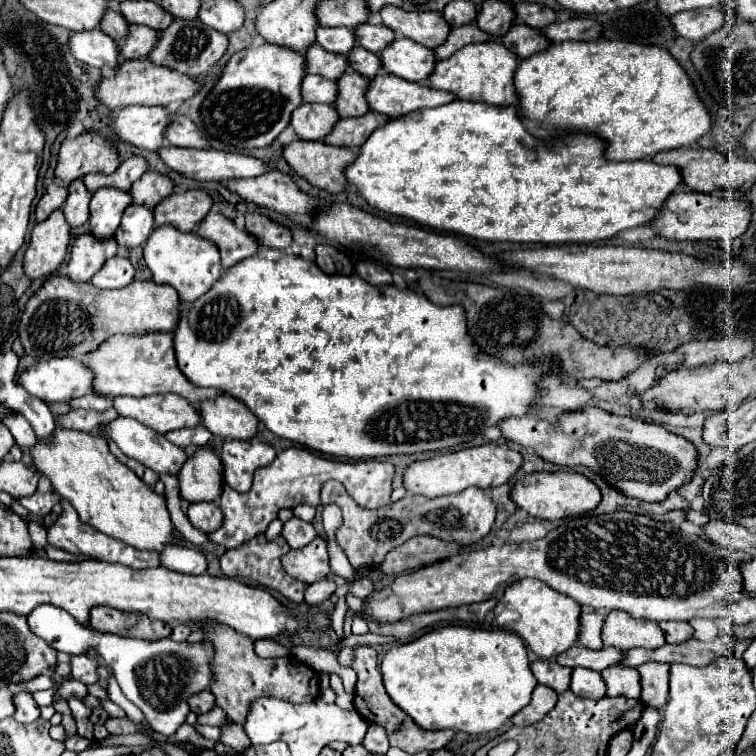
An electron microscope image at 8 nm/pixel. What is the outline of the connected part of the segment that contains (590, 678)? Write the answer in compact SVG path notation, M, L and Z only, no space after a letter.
M575 668L573 680L571 680L571 692L575 692L581 698L603 698L605 696L605 682L599 672L587 670L587 668Z

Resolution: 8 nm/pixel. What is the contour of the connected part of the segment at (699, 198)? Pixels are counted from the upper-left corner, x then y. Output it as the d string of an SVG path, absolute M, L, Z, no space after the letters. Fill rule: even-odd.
M675 192L667 198L661 214L653 228L659 230L661 236L671 240L721 240L725 236L739 238L747 232L751 222L751 202L745 198L729 198L729 196L713 196L703 192Z

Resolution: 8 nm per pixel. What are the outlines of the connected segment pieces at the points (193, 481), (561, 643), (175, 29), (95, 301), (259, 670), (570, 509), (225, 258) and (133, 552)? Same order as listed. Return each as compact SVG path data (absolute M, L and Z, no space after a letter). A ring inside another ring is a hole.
M199 448L177 474L181 498L187 502L215 500L223 488L223 466L211 448Z
M523 578L511 584L493 608L493 626L517 632L539 658L547 660L557 658L567 648L575 646L579 634L579 614L581 606L569 596L551 590L535 578Z
M175 20L167 30L161 32L155 50L149 54L149 60L159 66L169 66L187 76L201 76L225 54L227 46L229 46L227 34L215 32L201 20Z
M51 276L27 302L25 312L19 322L19 338L25 352L33 358L47 360L47 358L63 358L71 356L81 360L87 352L93 352L113 334L137 334L143 336L147 332L173 332L179 322L179 296L175 288L165 284L155 284L153 280L133 280L129 286L119 290L99 290L93 284L75 284L65 276Z
M207 620L207 622L197 622L195 626L199 626L205 632L205 642L213 644L215 648L215 656L211 662L211 672L215 672L215 684L211 684L211 692L217 698L217 706L227 714L227 718L231 718L237 724L245 722L245 716L249 712L249 704L251 700L259 698L259 696L275 696L293 704L303 704L309 700L317 698L317 680L319 674L309 668L307 664L285 656L285 658L259 658L253 650L253 640L233 632L231 628Z
M533 472L519 478L511 488L511 500L533 518L561 520L573 514L591 512L601 502L599 488L583 474L573 472Z
M207 214L199 224L197 234L217 244L225 270L235 266L239 260L255 254L259 248L253 234L249 234L245 228L237 228L235 222L223 214Z
M61 500L61 506L63 506L63 514L47 530L47 538L49 538L51 546L61 548L61 550L71 552L71 554L89 554L89 556L93 556L97 560L117 562L117 564L125 564L125 566L131 566L131 568L157 568L159 566L159 552L143 552L143 550L131 548L129 544L123 544L123 542L119 542L115 538L109 538L109 536L101 534L99 530L91 528L89 524L83 524L79 520L75 508L67 500Z

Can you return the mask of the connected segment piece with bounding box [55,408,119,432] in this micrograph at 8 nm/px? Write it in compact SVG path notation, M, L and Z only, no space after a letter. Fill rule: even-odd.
M115 408L105 410L105 412L91 412L91 410L71 410L65 416L55 418L57 424L65 424L65 428L75 428L75 430L95 430L101 422L111 422L115 420L119 414L115 412Z

